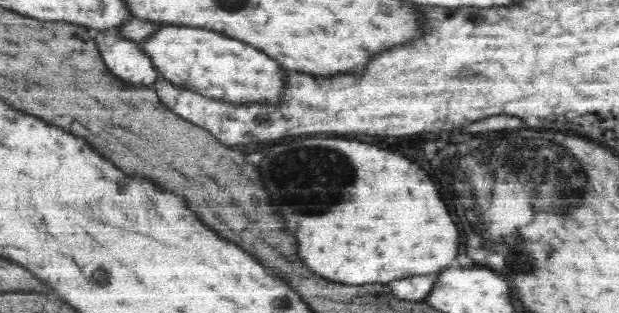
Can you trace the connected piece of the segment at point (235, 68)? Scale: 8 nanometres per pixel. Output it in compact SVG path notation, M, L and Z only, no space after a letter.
M162 26L144 44L142 50L158 66L157 72L176 86L194 86L196 92L212 99L246 105L246 102L278 102L284 88L284 72L276 60L264 52L220 36L212 30L190 26Z

